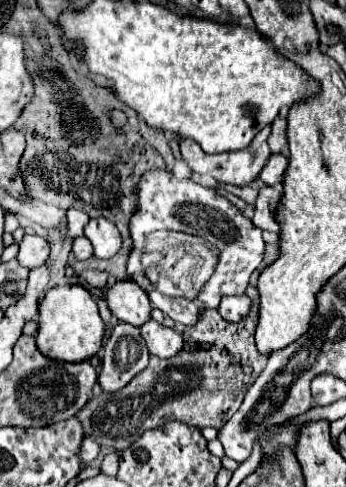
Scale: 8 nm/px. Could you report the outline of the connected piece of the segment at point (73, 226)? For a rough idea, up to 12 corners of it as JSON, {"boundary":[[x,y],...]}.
{"boundary":[[70,208],[66,232],[80,236],[90,220],[82,210]]}

